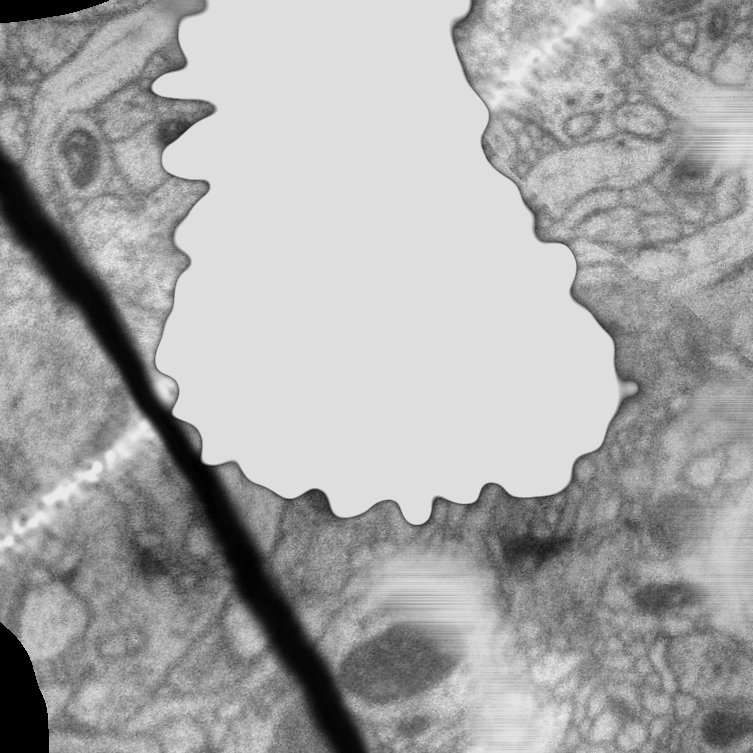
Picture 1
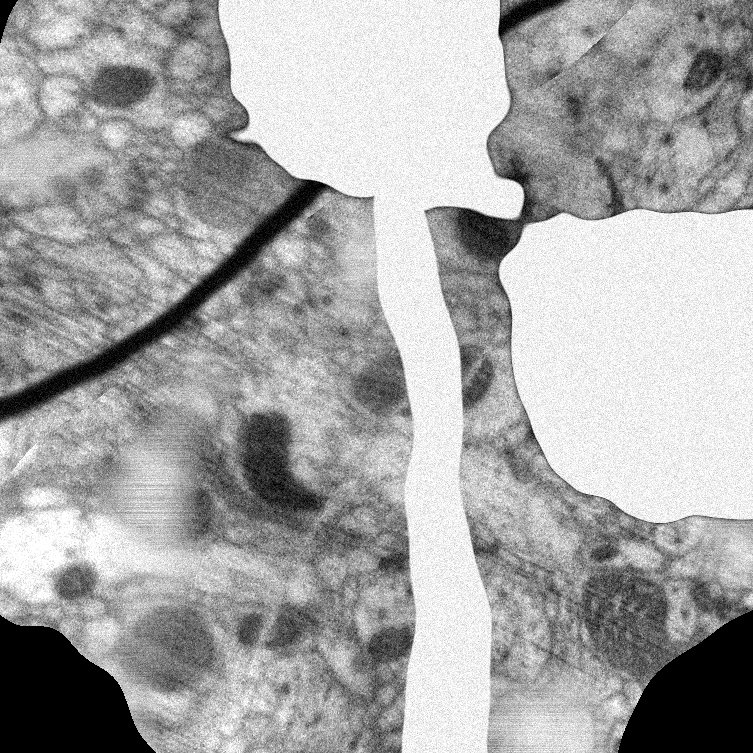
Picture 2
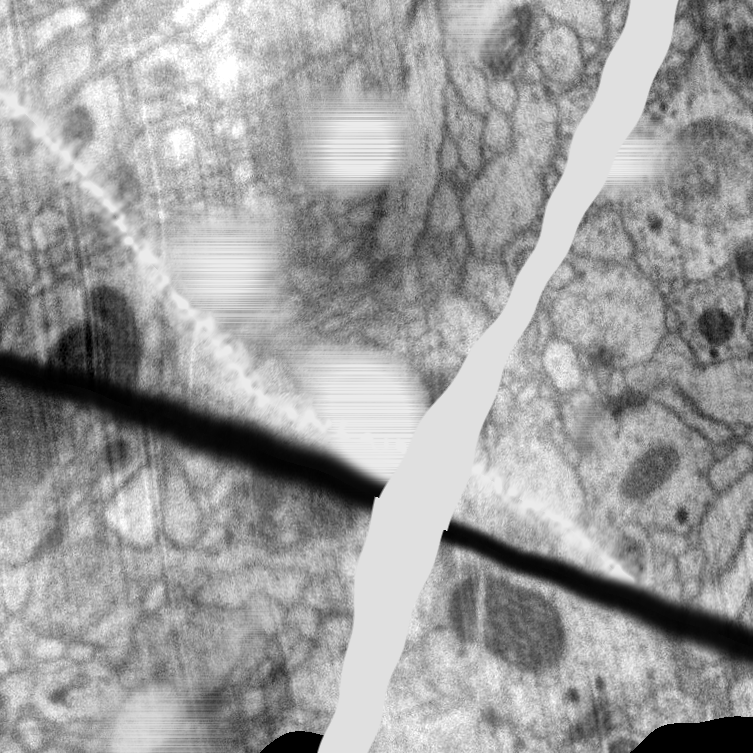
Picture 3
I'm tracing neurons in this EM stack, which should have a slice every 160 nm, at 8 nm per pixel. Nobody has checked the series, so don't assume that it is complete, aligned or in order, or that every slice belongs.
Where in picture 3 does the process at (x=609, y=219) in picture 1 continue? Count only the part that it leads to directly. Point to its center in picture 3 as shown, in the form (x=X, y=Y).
(x=467, y=128)

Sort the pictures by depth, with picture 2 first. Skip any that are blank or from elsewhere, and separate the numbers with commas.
2, 1, 3

